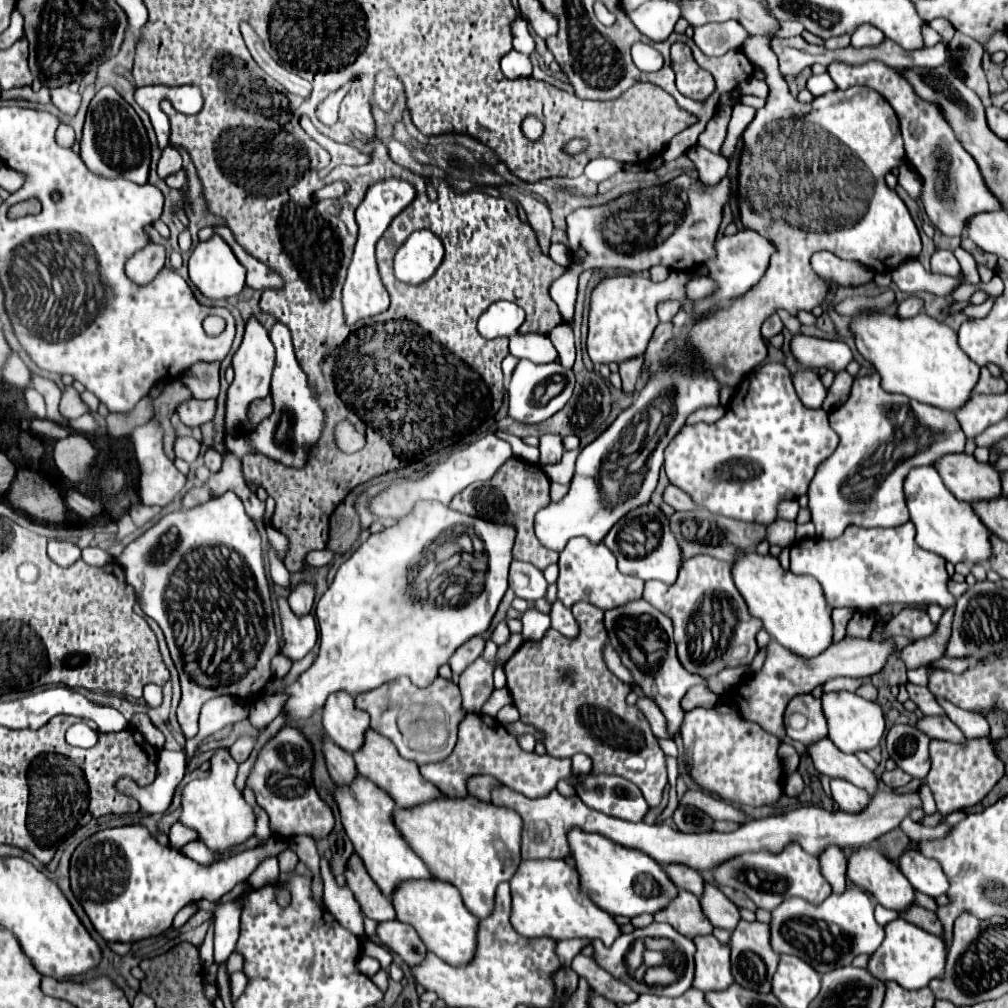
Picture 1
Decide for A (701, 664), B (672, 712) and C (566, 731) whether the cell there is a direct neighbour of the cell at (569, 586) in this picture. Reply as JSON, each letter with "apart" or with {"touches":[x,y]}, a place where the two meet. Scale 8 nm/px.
{"A":{"touches":[642,589]},"B":{"touches":[623,604]},"C":{"touches":[589,603]}}

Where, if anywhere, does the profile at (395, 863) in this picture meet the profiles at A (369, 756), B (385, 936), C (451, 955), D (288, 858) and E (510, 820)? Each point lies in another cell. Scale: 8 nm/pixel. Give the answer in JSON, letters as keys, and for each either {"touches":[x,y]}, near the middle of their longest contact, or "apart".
{"A":{"touches":[379,787]},"B":"apart","C":{"touches":[409,879]},"D":"apart","E":{"touches":[409,844]}}

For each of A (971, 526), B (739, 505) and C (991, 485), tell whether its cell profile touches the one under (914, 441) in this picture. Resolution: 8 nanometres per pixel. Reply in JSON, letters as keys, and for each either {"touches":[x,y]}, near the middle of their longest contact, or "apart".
{"A":{"touches":[903,484]},"B":{"touches":[830,453]},"C":{"touches":[947,454]}}

